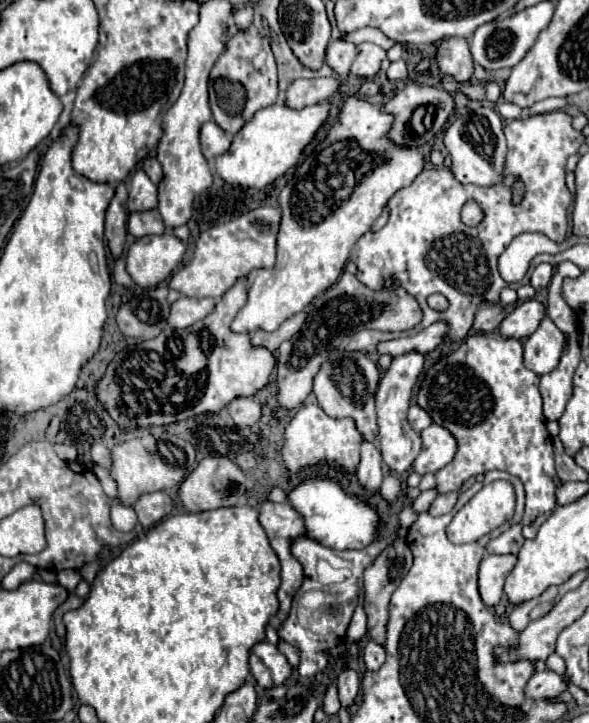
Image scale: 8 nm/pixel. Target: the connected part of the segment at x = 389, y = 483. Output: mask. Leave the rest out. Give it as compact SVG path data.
M387 474L387 476L383 478L383 484L381 484L381 494L383 494L383 498L387 498L389 502L393 502L399 492L401 492L399 480L397 480L393 474Z

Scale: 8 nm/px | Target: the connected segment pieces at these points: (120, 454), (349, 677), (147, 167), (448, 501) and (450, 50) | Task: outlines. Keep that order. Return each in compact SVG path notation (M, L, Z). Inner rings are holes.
M133 438L119 442L111 448L111 468L109 468L111 478L117 482L117 500L121 506L133 506L137 496L143 496L147 492L157 492L157 490L167 490L183 482L187 476L187 468L173 466L163 462L157 456L155 442L151 438Z
M341 670L339 672L339 678L337 678L337 688L339 688L339 700L341 700L341 706L349 706L357 694L359 694L359 676L355 670Z
M147 156L147 158L143 160L143 170L147 172L147 176L149 176L155 184L159 184L159 180L163 178L161 164L157 162L157 158L155 158L155 156Z
M451 492L451 494L441 494L441 496L437 496L437 498L433 500L433 504L431 504L431 508L429 508L429 514L433 514L433 516L447 514L447 512L451 512L451 508L455 506L455 502L457 502L457 494L455 494L455 492Z
M459 36L445 38L443 42L439 42L439 46L433 54L433 60L441 72L447 72L461 82L471 80L473 58L471 58L467 40L459 38Z

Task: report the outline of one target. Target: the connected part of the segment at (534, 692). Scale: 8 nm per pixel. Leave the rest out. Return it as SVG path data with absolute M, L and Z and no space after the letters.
M551 670L535 672L531 676L531 680L525 684L525 696L533 698L533 700L555 698L561 692L565 692L565 680L559 674L551 672Z

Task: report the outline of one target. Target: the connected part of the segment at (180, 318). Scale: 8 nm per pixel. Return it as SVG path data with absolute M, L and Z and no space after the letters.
M179 298L171 306L171 314L167 318L171 328L189 328L191 324L203 320L215 308L213 298Z

